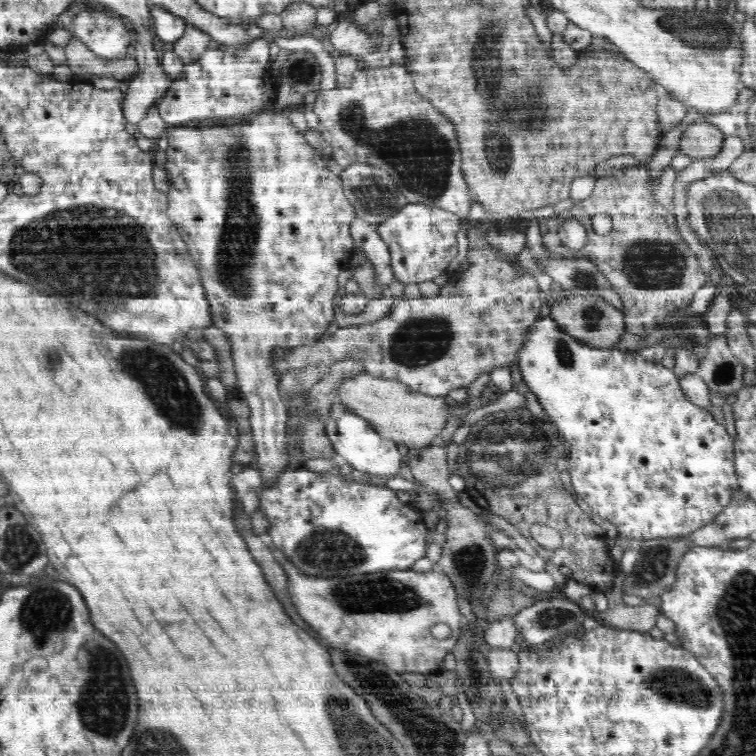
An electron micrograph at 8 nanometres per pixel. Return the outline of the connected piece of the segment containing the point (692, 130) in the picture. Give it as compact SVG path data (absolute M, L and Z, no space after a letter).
M698 120L680 135L678 152L693 160L714 156L721 151L726 134L715 126Z

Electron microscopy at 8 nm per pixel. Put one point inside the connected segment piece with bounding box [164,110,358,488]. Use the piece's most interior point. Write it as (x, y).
(267, 223)

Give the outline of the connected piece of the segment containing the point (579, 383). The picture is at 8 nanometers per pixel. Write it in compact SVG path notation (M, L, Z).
M551 317L536 318L536 322L528 330L528 338L518 352L516 358L522 374L522 380L530 392L536 397L544 411L549 415L549 422L556 426L559 435L570 444L570 458L567 471L571 473L571 483L575 492L592 508L595 515L611 522L617 530L617 535L646 541L653 539L668 539L669 537L686 536L706 527L713 519L724 512L730 504L732 494L738 492L739 482L735 469L735 452L733 451L734 434L729 426L722 426L714 420L709 411L693 404L679 385L679 378L662 365L645 360L640 353L622 352L617 348L592 347L578 341L573 336L560 329L558 323Z

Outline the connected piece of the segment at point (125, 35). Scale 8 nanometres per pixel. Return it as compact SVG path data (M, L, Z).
M98 11L79 16L73 36L105 60L127 58L128 46L133 42L121 17L110 17Z

